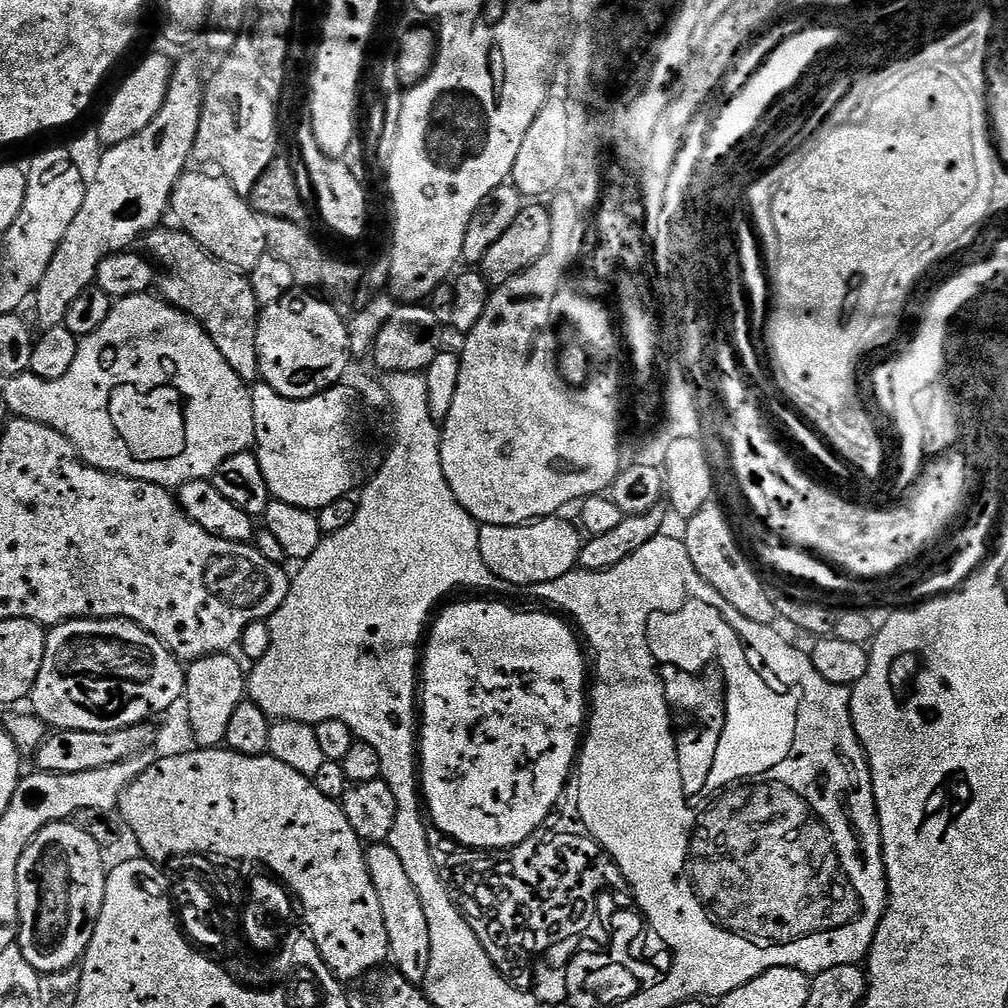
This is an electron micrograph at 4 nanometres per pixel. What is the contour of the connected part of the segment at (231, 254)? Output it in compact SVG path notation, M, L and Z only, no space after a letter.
M185 171L172 192L171 211L176 212L179 227L189 232L211 256L237 270L251 270L267 254L265 217L253 210L245 197L239 196L232 181L223 175L207 176L204 172Z

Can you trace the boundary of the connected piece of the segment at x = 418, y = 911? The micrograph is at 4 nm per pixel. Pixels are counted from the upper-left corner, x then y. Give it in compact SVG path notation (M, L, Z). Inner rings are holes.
M387 843L369 847L366 852L368 868L372 871L372 881L380 895L384 907L384 917L388 923L388 939L390 956L401 973L413 984L420 986L427 981L430 970L432 947L430 946L430 922L426 918L426 910L422 906L422 898L410 882L410 874L406 874L406 866L402 866L402 858L398 858L395 847Z

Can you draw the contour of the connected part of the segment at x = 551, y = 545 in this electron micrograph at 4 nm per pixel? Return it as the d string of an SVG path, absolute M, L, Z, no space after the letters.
M545 518L514 526L483 525L480 530L480 553L486 566L508 586L531 586L562 578L562 574L573 571L579 565L582 532L573 521L572 525L570 521L560 519L564 518Z

